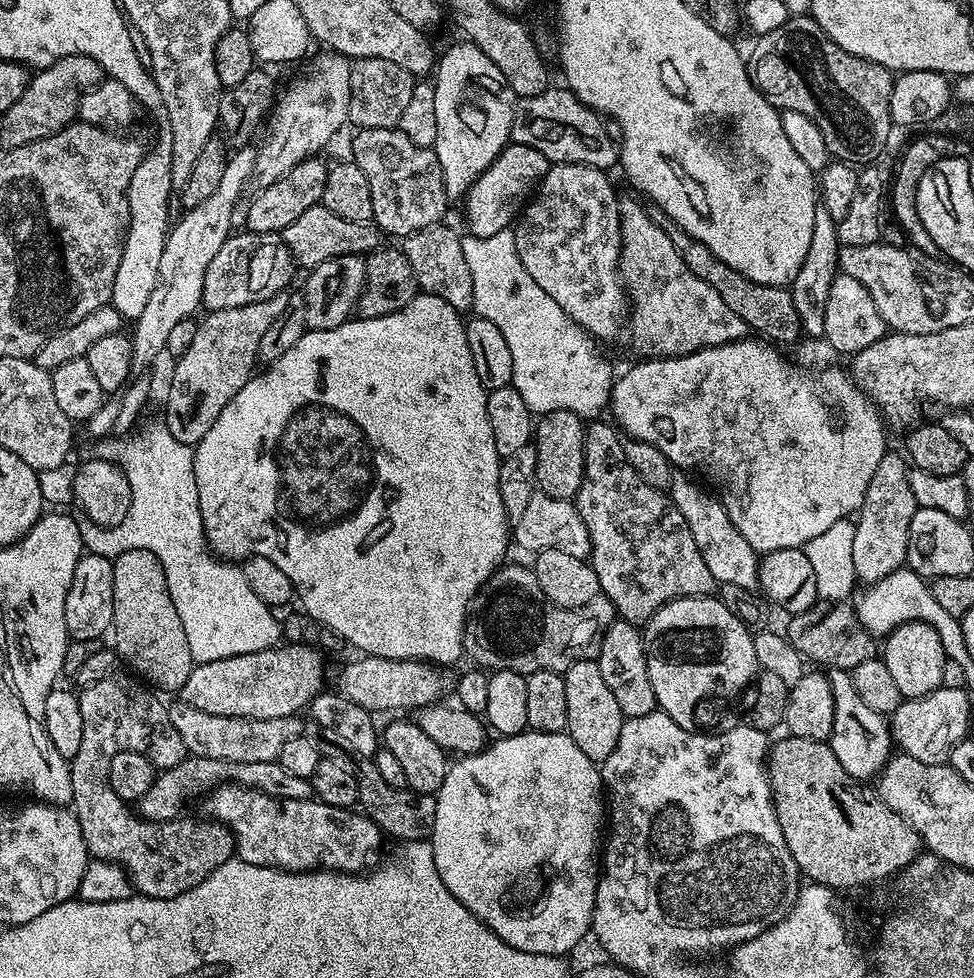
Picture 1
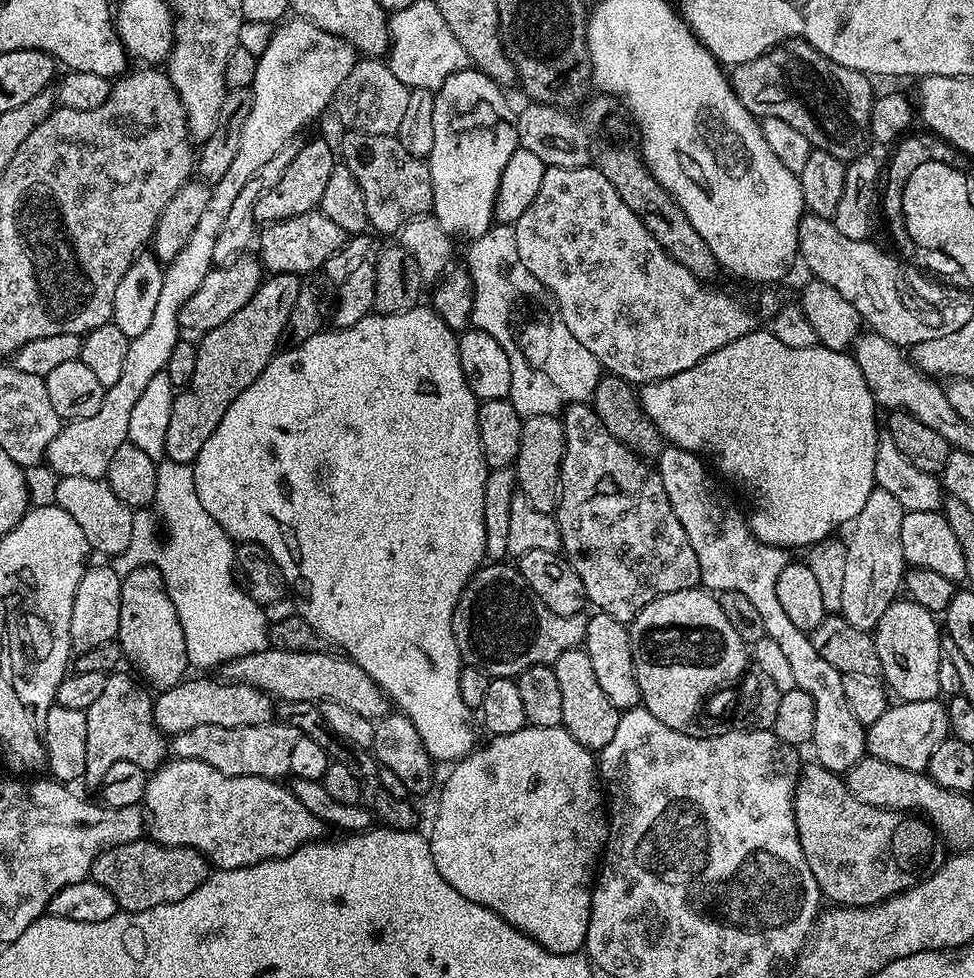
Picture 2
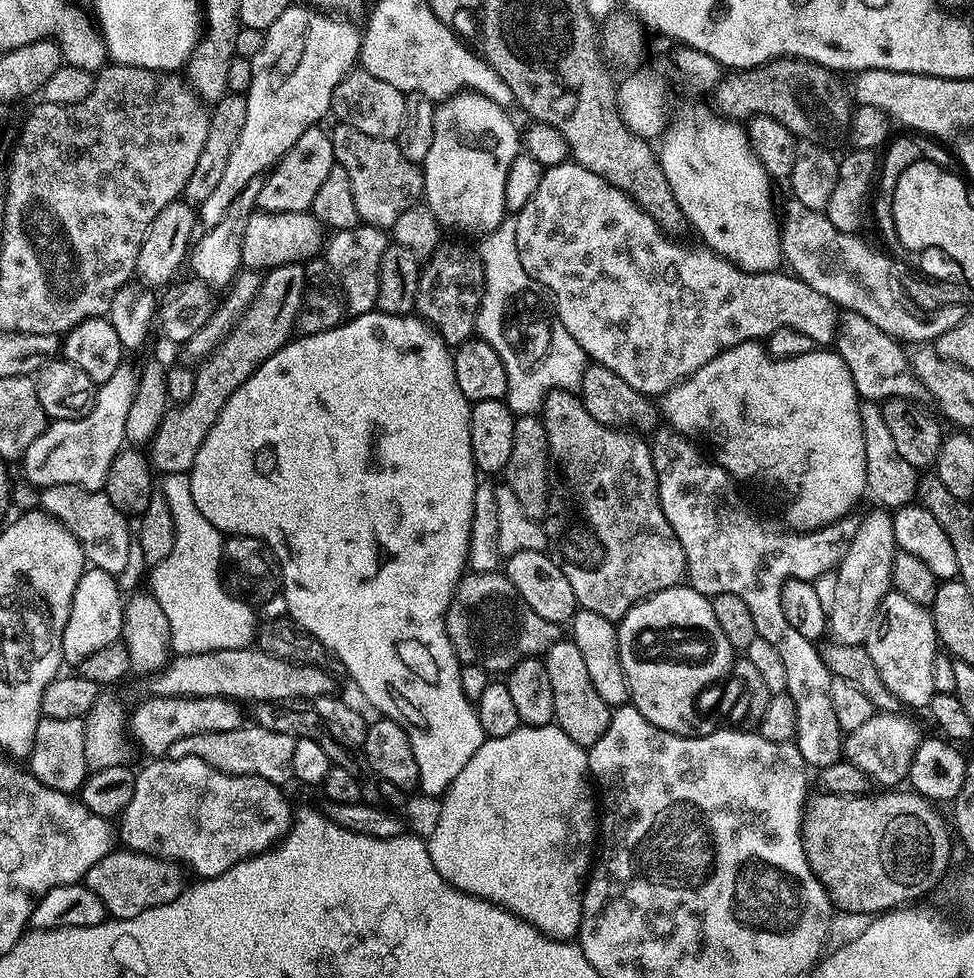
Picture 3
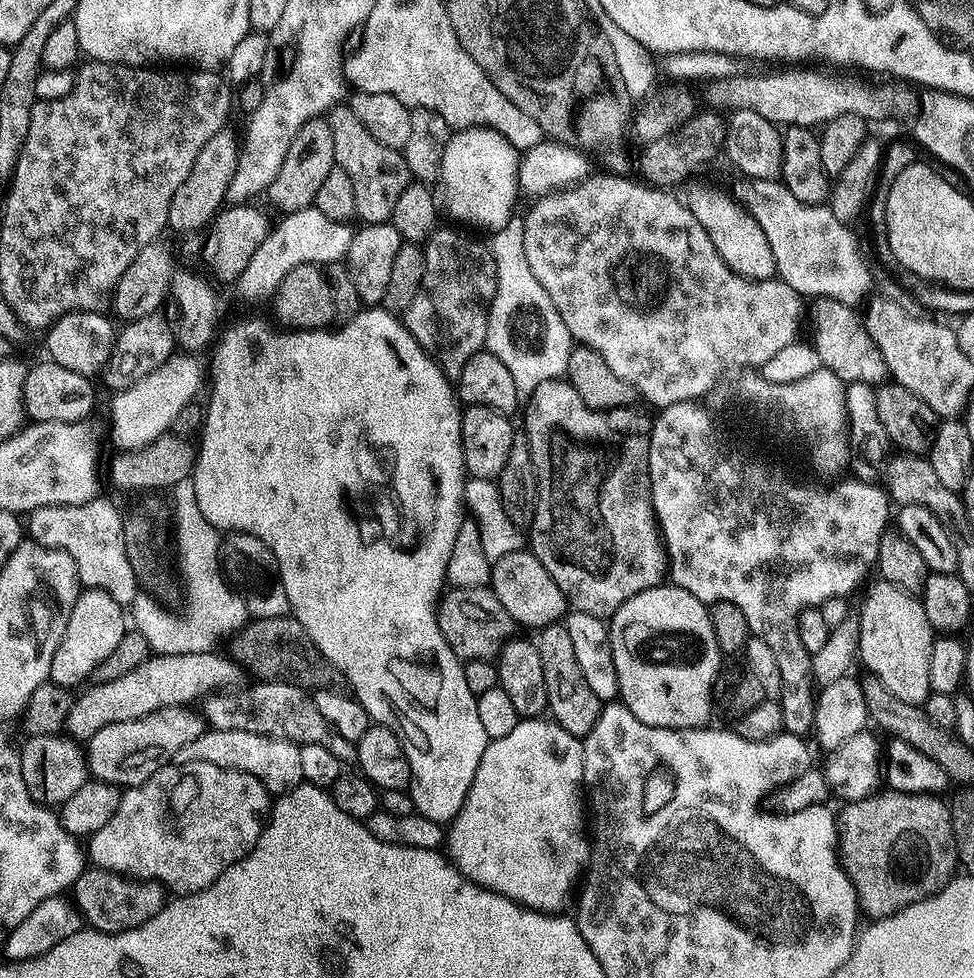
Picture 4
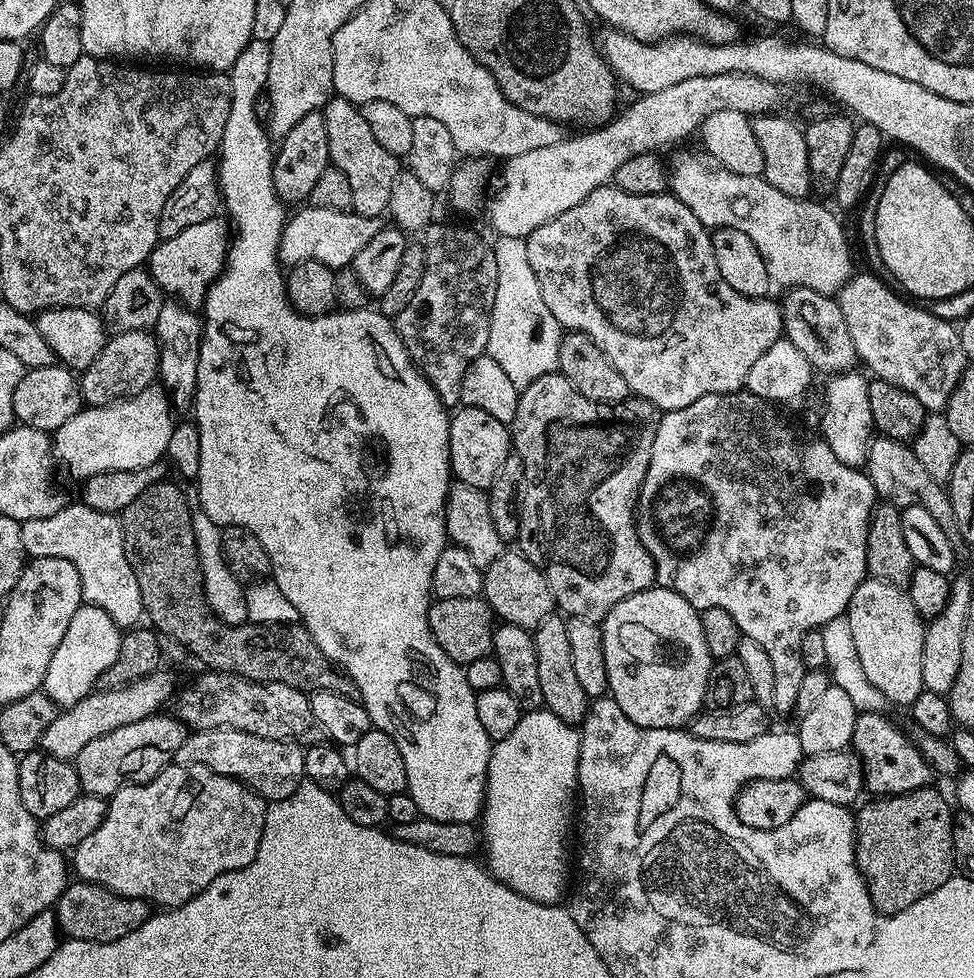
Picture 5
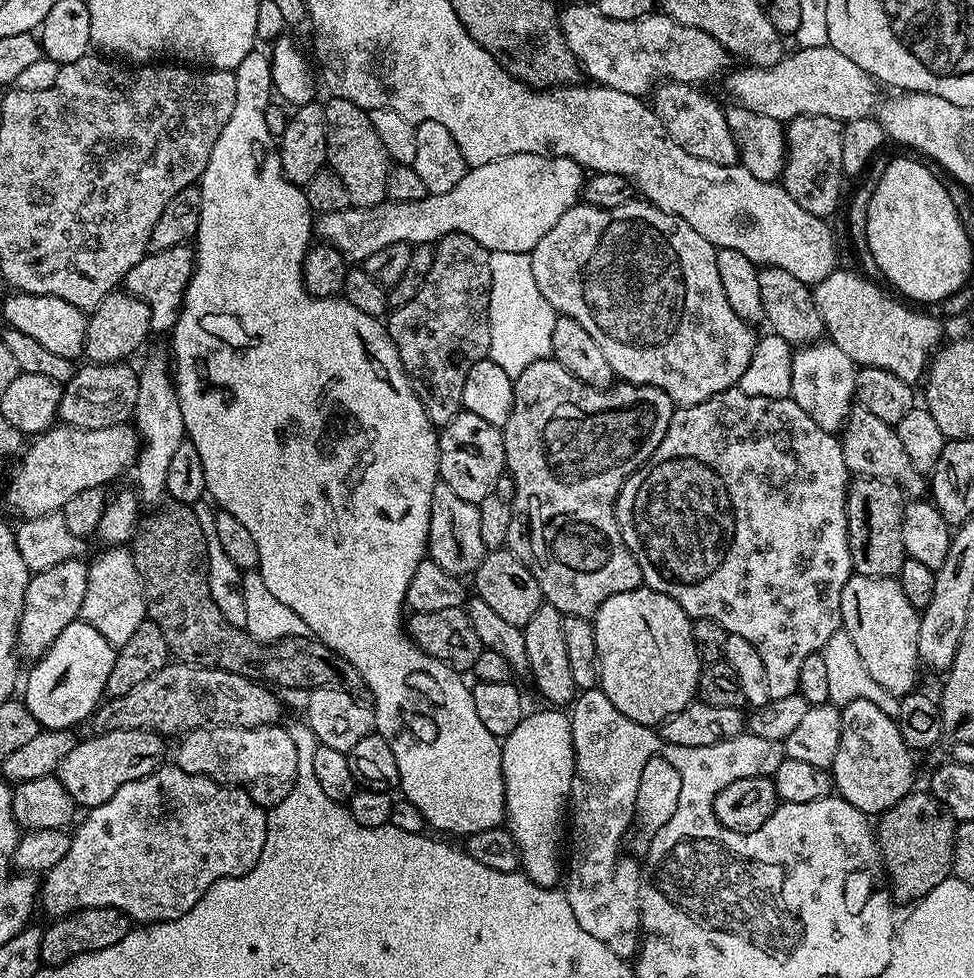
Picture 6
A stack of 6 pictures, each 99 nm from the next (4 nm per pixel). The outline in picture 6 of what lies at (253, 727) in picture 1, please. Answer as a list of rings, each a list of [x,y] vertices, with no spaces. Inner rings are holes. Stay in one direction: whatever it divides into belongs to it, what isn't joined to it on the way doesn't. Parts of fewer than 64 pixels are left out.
[[[279,723],[257,728],[193,728],[183,733],[178,743],[175,767],[186,770],[186,774],[198,774],[230,788],[240,788],[265,810],[282,802],[296,781],[298,746],[294,746],[287,727]]]

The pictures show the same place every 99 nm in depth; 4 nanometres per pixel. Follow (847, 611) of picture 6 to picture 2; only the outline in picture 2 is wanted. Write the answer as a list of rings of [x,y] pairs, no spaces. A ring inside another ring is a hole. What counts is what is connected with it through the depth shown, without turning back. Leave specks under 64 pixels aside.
[[[897,598],[890,606],[886,606],[886,614],[878,618],[874,629],[874,639],[878,650],[878,662],[880,663],[880,676],[883,683],[893,693],[897,692],[901,701],[905,700],[935,700],[941,695],[938,684],[939,664],[942,659],[940,652],[940,636],[942,640],[942,628],[937,617],[930,610],[918,606],[918,602],[907,598]]]

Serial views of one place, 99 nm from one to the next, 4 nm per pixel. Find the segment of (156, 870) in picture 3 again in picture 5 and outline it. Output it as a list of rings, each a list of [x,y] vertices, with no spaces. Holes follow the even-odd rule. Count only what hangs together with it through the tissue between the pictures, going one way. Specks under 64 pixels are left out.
[[[77,879],[69,883],[64,893],[54,905],[56,924],[65,937],[73,940],[93,940],[94,942],[114,942],[130,930],[138,930],[150,915],[150,905],[146,900],[126,898],[114,894],[102,884],[87,884]]]

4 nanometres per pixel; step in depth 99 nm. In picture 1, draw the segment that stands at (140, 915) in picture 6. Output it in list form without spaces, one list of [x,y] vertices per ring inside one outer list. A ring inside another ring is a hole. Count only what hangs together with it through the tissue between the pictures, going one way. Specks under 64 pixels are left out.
[[[235,782],[213,788],[203,797],[202,803],[204,803],[205,817],[215,820],[217,824],[228,825],[228,829],[232,831],[232,836],[236,839],[235,855],[254,866],[281,868],[284,872],[327,870],[364,874],[381,859],[382,831],[379,826],[368,816],[350,808],[335,808],[315,798],[271,796],[265,792],[259,792],[257,788],[244,788]]]

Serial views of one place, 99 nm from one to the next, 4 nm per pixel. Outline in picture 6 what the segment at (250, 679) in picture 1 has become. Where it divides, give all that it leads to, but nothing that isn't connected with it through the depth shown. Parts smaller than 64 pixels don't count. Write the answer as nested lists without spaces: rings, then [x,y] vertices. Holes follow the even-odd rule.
[[[113,728],[89,737],[89,740],[81,739],[75,744],[55,770],[55,775],[60,777],[62,786],[66,788],[66,794],[70,794],[81,809],[102,806],[102,802],[126,786],[126,782],[149,776],[161,767],[166,740],[158,732],[145,728]]]

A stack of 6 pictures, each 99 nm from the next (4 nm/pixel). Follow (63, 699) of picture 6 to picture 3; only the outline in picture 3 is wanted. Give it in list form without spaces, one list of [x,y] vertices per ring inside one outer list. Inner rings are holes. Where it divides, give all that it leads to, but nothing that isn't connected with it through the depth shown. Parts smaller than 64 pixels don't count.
[[[85,567],[82,578],[78,578],[78,586],[74,586],[74,602],[70,606],[66,630],[62,634],[65,665],[78,666],[82,658],[96,653],[101,646],[110,646],[110,642],[121,639],[126,596],[120,591],[122,588],[117,577],[101,568]]]

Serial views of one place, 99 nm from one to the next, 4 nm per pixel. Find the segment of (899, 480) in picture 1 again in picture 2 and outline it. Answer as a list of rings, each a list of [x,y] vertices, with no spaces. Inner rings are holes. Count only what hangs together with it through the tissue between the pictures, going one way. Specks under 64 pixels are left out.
[[[875,487],[866,498],[866,506],[862,506],[862,514],[858,514],[850,525],[848,540],[846,539],[846,570],[843,575],[842,604],[839,615],[844,617],[850,626],[871,633],[876,627],[878,618],[886,614],[886,606],[897,599],[901,591],[906,565],[902,554],[902,518],[904,507],[894,498],[894,494],[886,494],[886,490]]]

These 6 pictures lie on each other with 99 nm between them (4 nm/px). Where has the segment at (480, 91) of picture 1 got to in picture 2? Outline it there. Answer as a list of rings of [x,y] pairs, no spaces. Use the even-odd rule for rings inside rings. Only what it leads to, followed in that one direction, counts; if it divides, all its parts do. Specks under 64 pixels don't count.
[[[475,66],[450,74],[434,92],[434,150],[426,158],[434,186],[431,215],[457,241],[477,240],[493,227],[498,182],[513,154],[495,114],[480,112],[480,103],[494,103],[496,92],[495,82]]]

